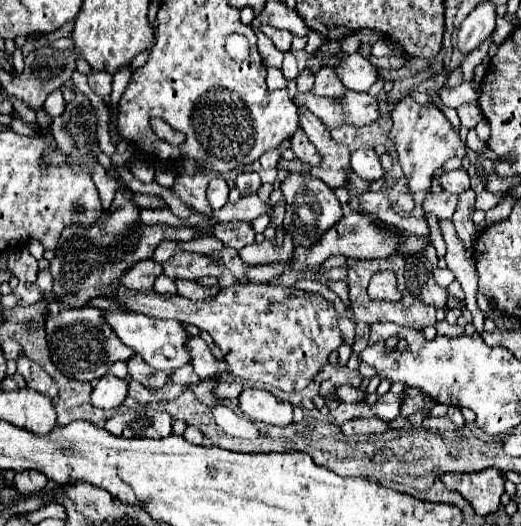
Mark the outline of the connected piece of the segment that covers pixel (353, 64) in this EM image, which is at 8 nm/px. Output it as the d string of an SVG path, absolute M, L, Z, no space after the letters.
M360 53L338 55L338 65L334 65L338 79L352 91L368 91L370 85L376 81L376 67L370 65Z

